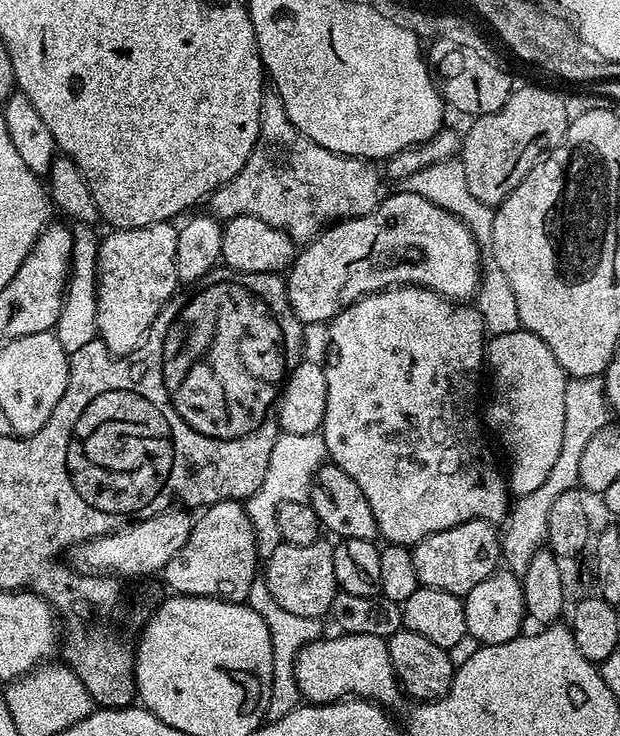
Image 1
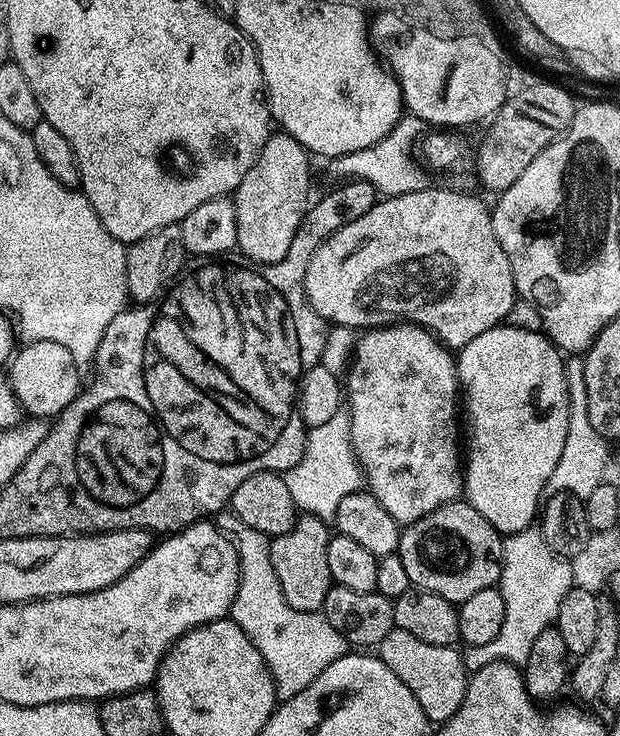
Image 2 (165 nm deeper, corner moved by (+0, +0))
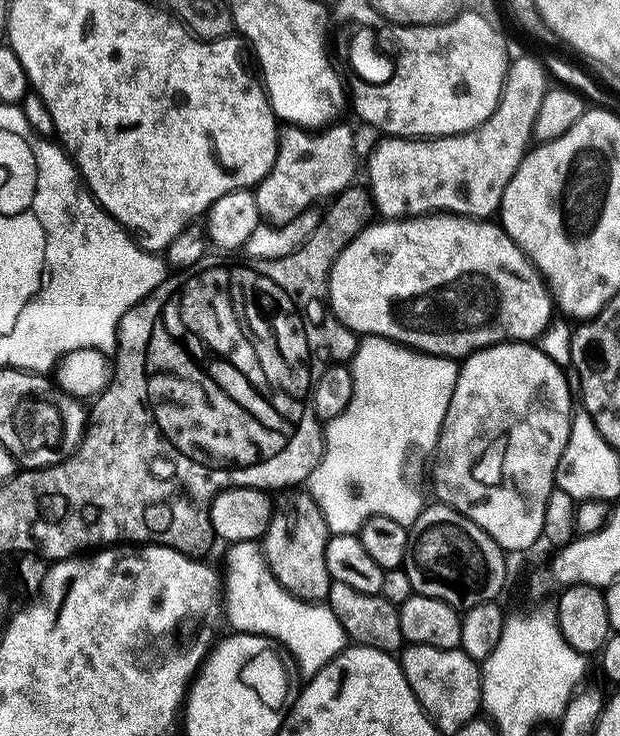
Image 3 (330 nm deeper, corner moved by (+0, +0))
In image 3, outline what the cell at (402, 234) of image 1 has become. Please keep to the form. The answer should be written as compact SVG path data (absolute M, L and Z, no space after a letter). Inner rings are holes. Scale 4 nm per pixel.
M455 214L379 222L349 239L328 271L326 303L353 334L384 336L417 352L463 358L491 344L535 341L554 319L552 293L543 276L499 223Z

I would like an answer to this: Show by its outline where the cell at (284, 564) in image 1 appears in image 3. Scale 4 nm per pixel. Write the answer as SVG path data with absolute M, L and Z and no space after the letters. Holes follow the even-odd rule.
M304 490L281 491L274 504L272 521L262 537L262 551L274 578L278 578L291 596L300 600L327 601L333 579L326 570L326 542L330 529L325 509Z

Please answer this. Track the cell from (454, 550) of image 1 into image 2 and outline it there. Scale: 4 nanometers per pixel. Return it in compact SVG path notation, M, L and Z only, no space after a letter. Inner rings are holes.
M467 502L444 504L430 515L407 525L400 533L398 555L402 558L402 566L406 566L406 574L410 574L413 586L442 594L442 598L457 606L466 598L474 598L478 590L497 587L504 569L504 542L501 533Z

